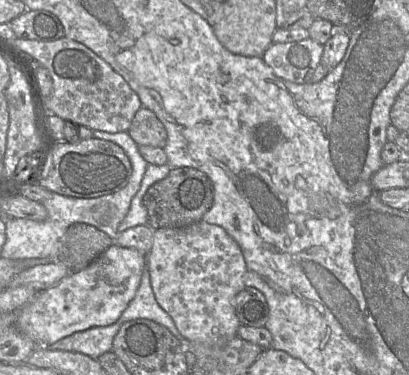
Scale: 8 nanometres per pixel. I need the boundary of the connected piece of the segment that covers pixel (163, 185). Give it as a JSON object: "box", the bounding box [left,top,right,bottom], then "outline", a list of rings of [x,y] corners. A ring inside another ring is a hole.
{"box":[143,167,214,229],"outline":[[[174,167],[162,180],[151,185],[143,196],[148,222],[157,229],[184,228],[202,220],[214,202],[214,185],[204,172],[193,167]]]}

